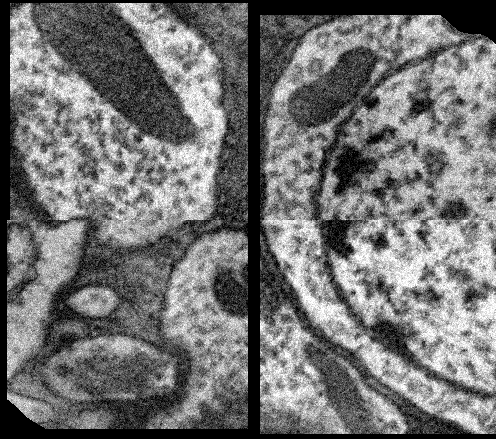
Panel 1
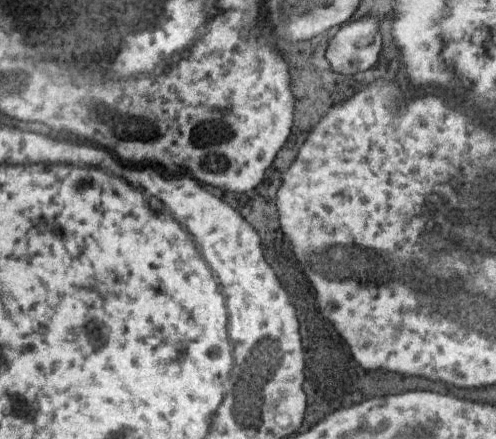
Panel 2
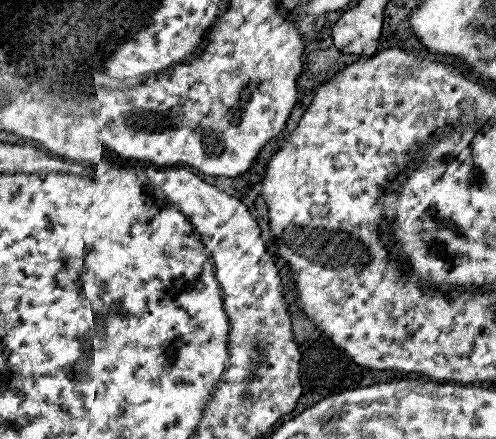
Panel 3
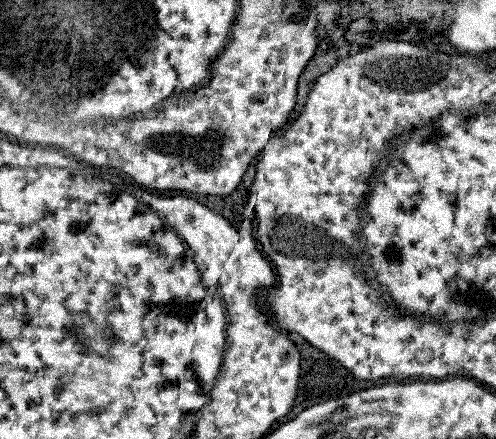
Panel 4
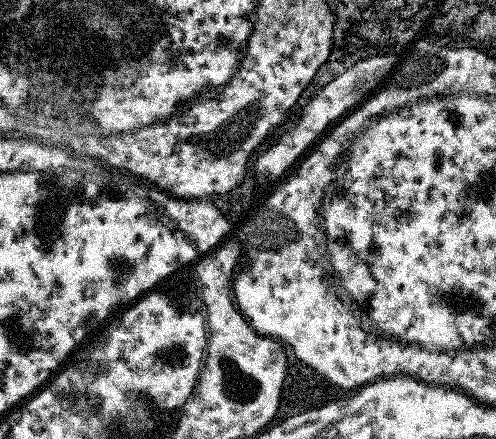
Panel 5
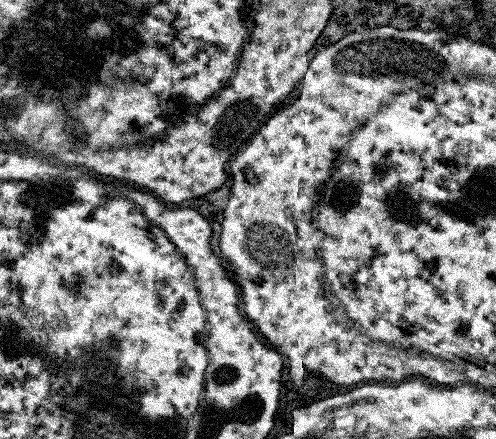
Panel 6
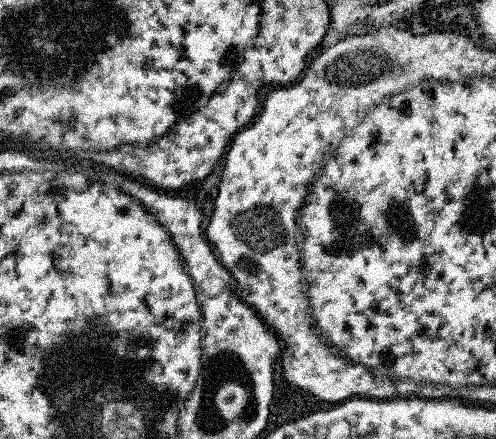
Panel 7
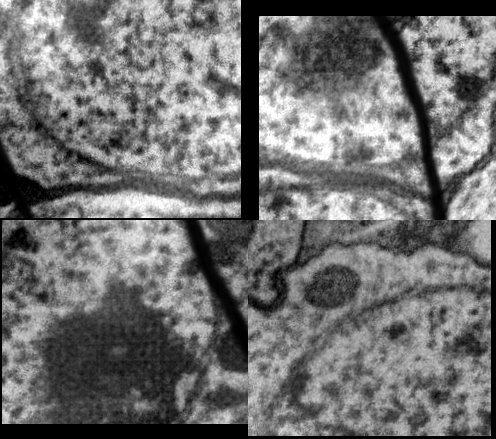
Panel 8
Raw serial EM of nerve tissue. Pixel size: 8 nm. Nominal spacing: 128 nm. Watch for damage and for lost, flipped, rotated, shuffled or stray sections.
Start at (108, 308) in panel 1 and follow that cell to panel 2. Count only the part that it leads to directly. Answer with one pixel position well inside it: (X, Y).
(355, 48)

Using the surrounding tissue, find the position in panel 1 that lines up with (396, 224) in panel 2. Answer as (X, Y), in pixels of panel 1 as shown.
(131, 145)

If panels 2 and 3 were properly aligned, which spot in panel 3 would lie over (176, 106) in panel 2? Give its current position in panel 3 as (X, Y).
(176, 93)

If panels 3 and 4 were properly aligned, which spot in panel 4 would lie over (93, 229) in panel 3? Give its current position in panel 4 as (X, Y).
(90, 251)

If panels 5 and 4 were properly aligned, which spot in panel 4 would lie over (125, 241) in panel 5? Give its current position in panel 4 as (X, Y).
(114, 242)

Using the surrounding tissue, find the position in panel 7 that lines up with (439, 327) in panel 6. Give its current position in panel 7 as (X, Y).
(437, 339)

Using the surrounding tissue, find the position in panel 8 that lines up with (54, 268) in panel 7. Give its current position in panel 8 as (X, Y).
(64, 249)

